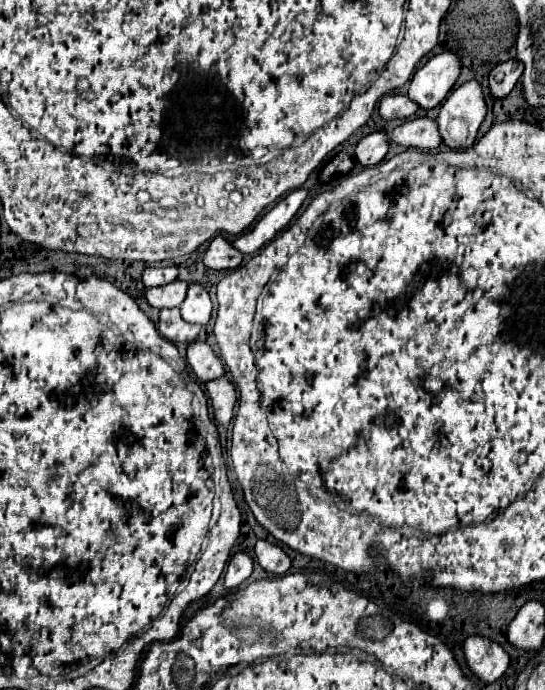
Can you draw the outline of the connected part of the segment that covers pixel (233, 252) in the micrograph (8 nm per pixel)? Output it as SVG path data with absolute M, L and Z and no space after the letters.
M221 235L211 241L211 245L207 247L203 255L205 267L215 269L215 271L231 271L239 267L241 261L243 261L243 255L237 249L233 249L233 245L227 243Z

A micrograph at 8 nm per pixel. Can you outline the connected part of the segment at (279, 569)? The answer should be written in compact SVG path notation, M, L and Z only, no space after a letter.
M257 541L255 557L267 573L285 575L291 569L291 559L287 557L287 553L269 541Z

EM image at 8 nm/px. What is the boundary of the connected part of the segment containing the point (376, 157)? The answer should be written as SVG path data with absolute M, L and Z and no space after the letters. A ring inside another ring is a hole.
M375 131L375 133L363 137L363 139L355 145L353 159L355 159L355 163L359 163L359 165L363 165L363 167L373 167L373 165L377 165L377 163L383 161L383 157L385 157L387 151L389 151L387 133Z

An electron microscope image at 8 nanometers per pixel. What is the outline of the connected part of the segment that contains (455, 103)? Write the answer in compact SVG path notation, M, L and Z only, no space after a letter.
M475 79L451 91L437 117L437 129L441 133L443 145L455 151L471 147L485 119L485 113L487 105L483 99L483 91Z

